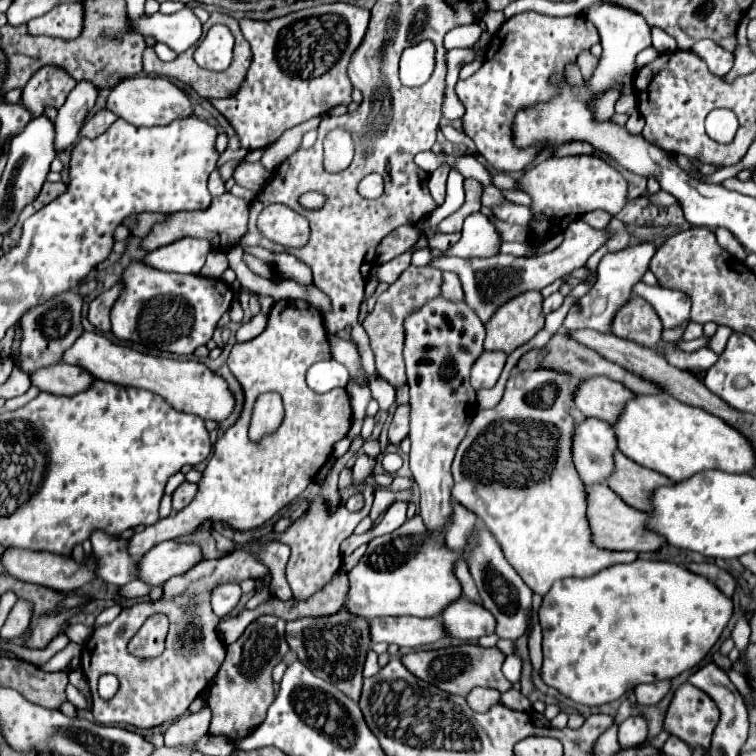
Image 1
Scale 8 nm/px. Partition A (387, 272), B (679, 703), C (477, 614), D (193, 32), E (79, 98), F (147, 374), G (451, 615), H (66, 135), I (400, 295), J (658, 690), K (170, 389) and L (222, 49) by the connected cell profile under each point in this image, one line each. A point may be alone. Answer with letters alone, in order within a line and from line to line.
A
B
C G
D
E H
F K
I
J
L

